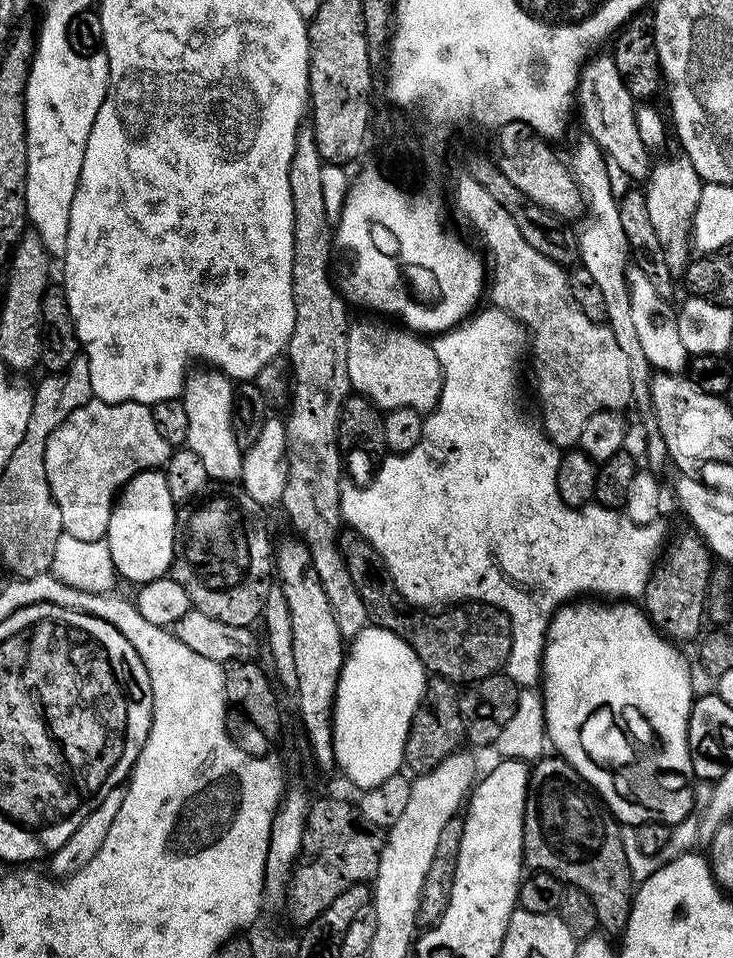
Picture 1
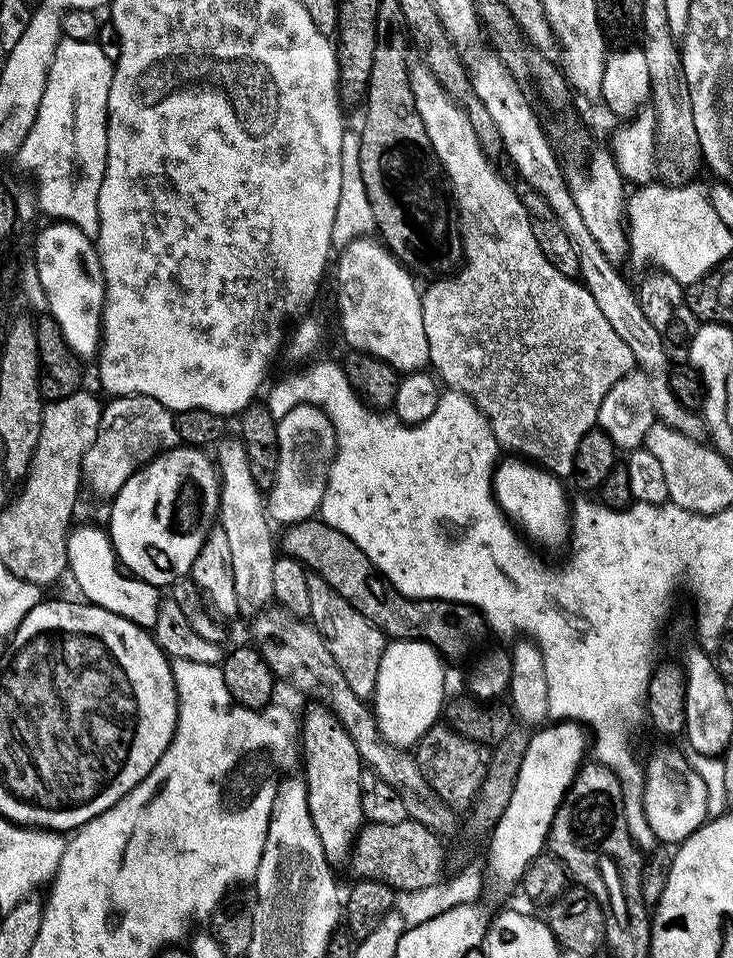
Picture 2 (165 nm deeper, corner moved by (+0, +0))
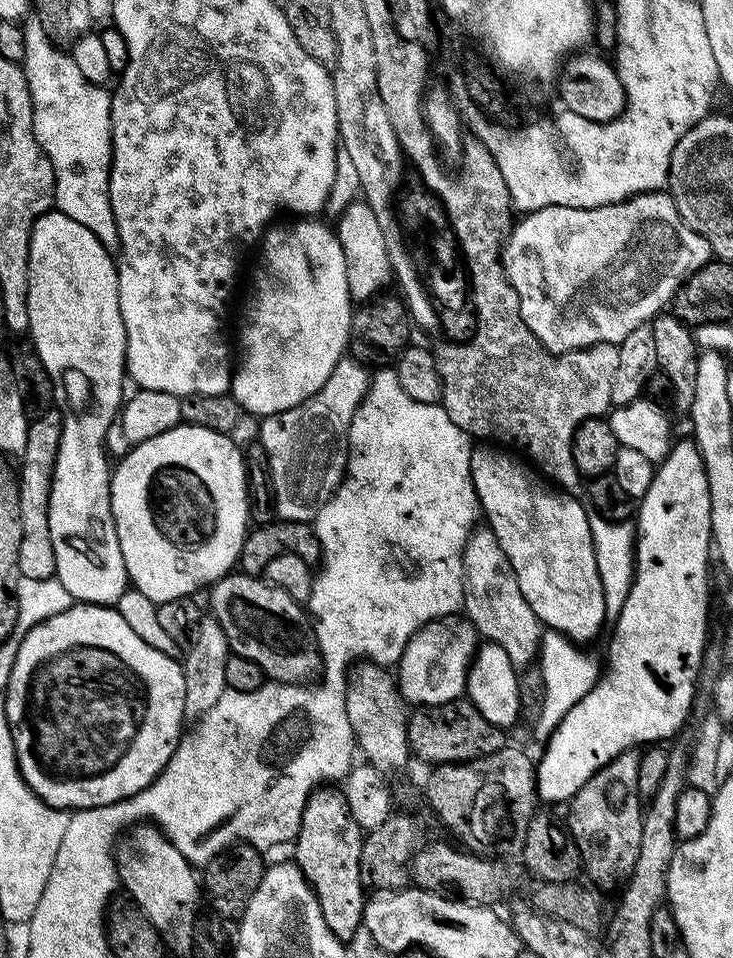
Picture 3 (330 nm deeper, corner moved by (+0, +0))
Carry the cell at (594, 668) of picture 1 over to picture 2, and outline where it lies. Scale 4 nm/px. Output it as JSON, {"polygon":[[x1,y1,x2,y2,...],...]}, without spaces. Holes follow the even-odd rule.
{"polygon":[[656,752,646,762,650,790,644,793,642,818,660,841,672,844,671,846,679,845,700,828,709,815,708,790,702,779,682,773,686,768,685,764,683,756,678,752]]}

